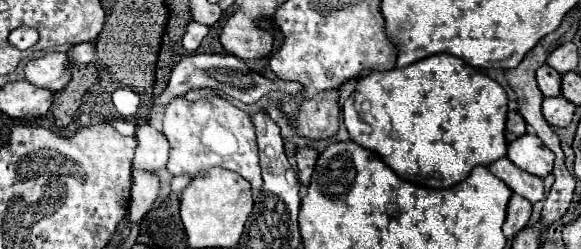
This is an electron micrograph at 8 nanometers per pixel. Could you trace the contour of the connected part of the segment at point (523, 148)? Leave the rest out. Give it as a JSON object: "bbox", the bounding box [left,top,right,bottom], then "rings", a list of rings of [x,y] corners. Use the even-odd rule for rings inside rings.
{"bbox":[508,135,554,177],"rings":[[[522,135],[508,145],[508,159],[538,177],[546,177],[554,169],[554,155],[538,135]]]}

